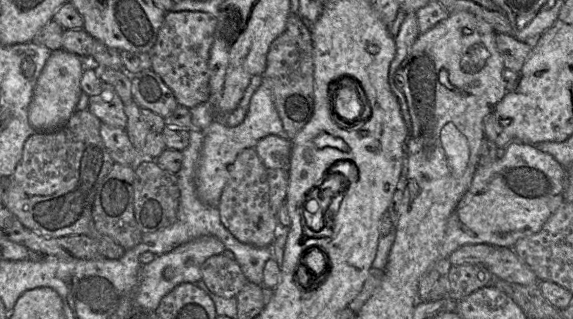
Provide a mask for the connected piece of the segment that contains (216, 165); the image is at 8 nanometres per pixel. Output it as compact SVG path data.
M262 83L252 95L248 112L241 124L229 127L223 123L222 119L215 119L203 130L203 133L203 145L195 173L196 192L204 204L216 207L231 166L243 149L255 148L260 139L270 134L289 139L274 105L271 91L265 83Z

